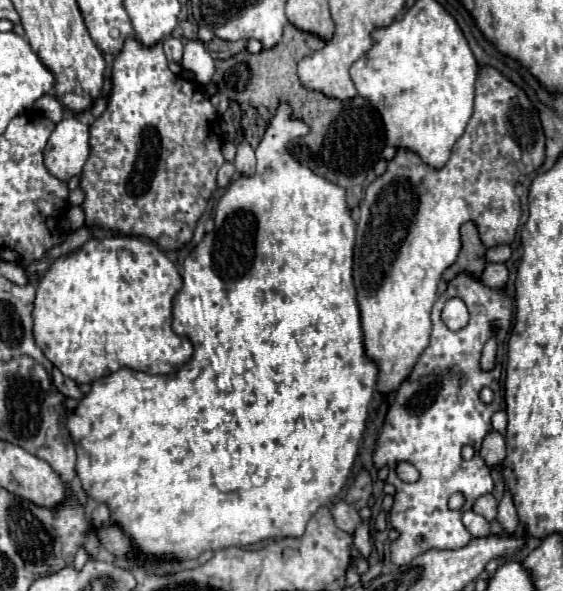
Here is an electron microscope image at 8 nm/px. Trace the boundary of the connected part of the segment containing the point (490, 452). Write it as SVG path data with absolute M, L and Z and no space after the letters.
M498 433L486 435L484 445L482 445L482 459L486 461L486 465L492 469L492 467L500 465L505 457L506 443L504 443L504 437Z

